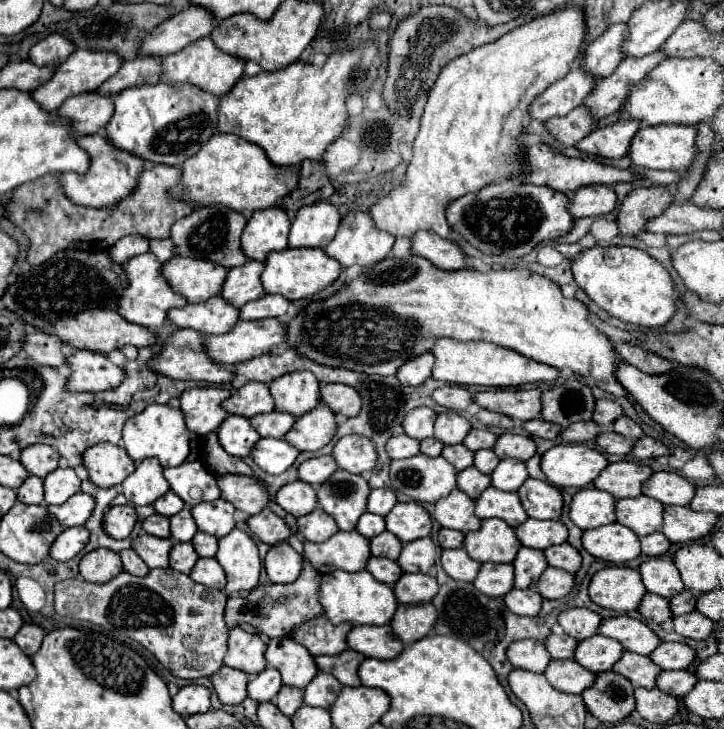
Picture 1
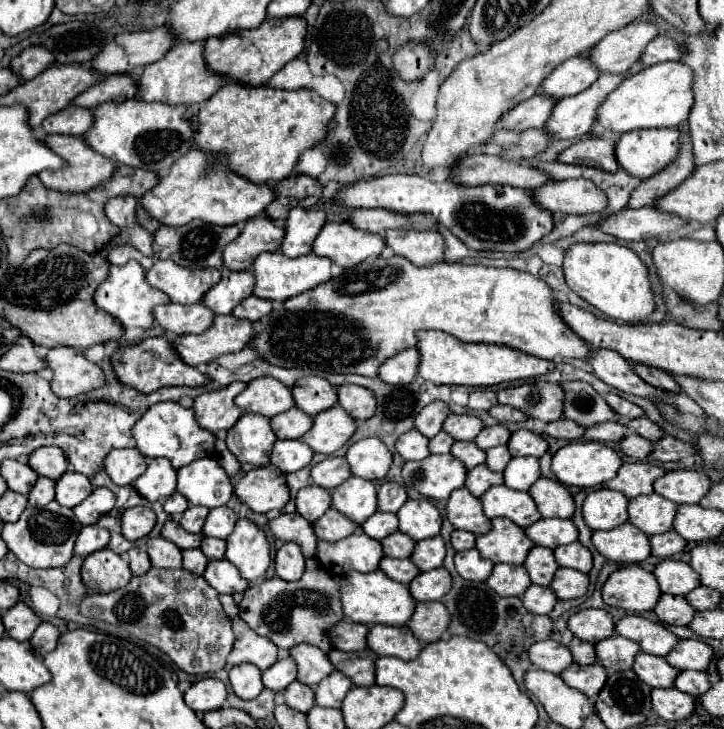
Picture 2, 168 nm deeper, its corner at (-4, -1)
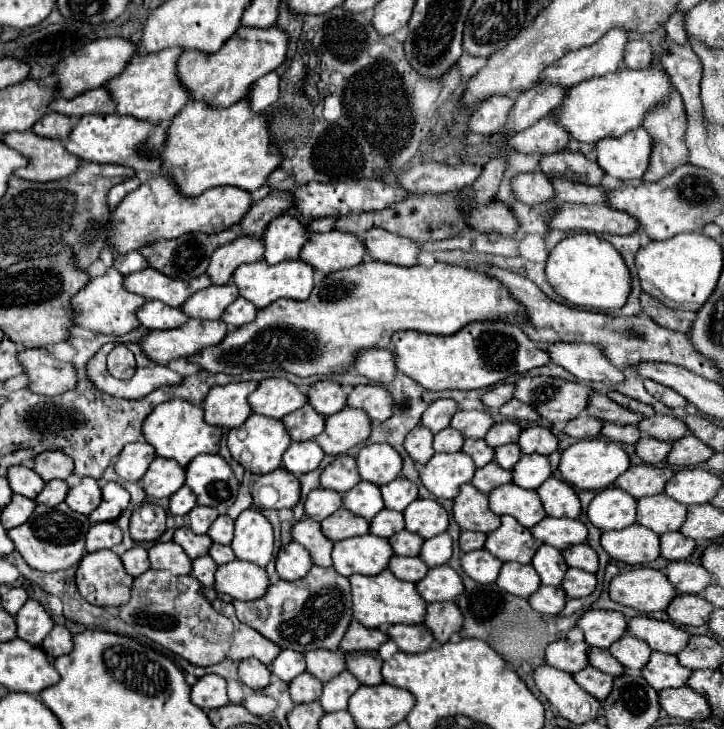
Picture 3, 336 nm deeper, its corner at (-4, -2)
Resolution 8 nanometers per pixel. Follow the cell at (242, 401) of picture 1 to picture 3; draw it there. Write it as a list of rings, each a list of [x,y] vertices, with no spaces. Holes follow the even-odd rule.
[[[267,378],[249,396],[251,410],[269,418],[283,418],[307,404],[307,396],[285,378]]]

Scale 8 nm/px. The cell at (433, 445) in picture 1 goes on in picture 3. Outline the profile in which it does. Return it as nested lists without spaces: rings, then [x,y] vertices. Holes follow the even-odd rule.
[[[445,428],[435,434],[433,448],[435,448],[435,452],[459,452],[463,442],[465,442],[465,438],[461,432],[457,432],[455,428]]]

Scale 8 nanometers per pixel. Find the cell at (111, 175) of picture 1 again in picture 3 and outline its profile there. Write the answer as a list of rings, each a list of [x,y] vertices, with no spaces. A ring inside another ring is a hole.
[[[31,130],[3,134],[1,142],[29,160],[25,168],[15,170],[15,176],[23,180],[51,182],[63,176],[71,176],[71,172],[75,172],[75,168],[79,166],[79,158],[71,156],[63,148],[61,140],[35,136]]]

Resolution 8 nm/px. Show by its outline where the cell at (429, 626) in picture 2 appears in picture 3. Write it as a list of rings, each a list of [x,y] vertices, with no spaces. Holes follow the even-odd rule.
[[[435,602],[427,606],[425,626],[433,632],[435,640],[445,644],[451,634],[463,628],[463,614],[455,602]]]

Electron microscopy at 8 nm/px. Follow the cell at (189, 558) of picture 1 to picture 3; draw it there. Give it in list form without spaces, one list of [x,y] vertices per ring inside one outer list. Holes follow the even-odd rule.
[[[199,556],[199,560],[193,562],[193,576],[203,584],[203,586],[213,586],[215,584],[215,572],[217,564],[209,556]]]

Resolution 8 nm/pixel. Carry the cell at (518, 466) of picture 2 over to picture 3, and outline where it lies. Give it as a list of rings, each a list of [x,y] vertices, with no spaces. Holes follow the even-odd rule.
[[[525,454],[513,468],[513,482],[527,490],[537,490],[549,476],[549,458],[541,454]]]

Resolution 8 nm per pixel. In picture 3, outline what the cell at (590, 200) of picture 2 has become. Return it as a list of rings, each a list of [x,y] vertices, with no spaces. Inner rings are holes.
[[[521,172],[511,180],[513,196],[523,204],[541,204],[553,198],[553,186],[543,172]]]

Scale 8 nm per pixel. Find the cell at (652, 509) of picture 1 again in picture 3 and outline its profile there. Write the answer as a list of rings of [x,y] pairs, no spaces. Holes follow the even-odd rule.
[[[667,494],[639,498],[637,502],[637,522],[657,534],[679,530],[685,518],[687,518],[687,506],[679,504]]]

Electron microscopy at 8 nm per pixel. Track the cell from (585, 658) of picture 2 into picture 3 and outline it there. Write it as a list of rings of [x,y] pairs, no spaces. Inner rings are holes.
[[[591,648],[591,652],[589,652],[589,660],[591,660],[593,668],[603,670],[605,674],[611,674],[611,676],[623,676],[623,672],[625,672],[623,664],[619,664],[619,660],[615,660],[615,658],[611,656],[609,650]]]

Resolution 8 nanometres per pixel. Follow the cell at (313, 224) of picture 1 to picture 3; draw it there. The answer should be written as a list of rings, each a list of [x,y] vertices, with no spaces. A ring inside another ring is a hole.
[[[279,216],[275,218],[263,232],[265,254],[263,260],[267,264],[279,264],[283,260],[297,260],[303,244],[307,242],[307,228],[295,216]]]

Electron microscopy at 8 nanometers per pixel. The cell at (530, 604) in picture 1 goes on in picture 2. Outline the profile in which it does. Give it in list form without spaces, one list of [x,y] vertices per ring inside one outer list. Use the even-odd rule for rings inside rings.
[[[531,585],[523,595],[521,595],[521,601],[523,601],[523,607],[527,611],[531,611],[533,615],[547,615],[555,603],[557,603],[557,597],[555,593],[549,589],[549,587],[539,587],[539,585]]]

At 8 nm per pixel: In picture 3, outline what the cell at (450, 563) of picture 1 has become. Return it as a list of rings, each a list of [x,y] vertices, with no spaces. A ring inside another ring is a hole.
[[[481,548],[475,552],[463,554],[461,566],[463,566],[465,574],[471,576],[473,580],[479,580],[481,584],[491,584],[497,580],[503,562],[499,558],[495,558],[489,550]]]

